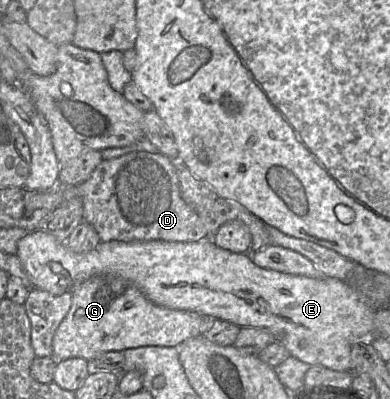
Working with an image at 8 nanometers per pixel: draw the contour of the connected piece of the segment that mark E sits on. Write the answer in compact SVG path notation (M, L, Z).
M36 230L29 232L26 236L21 238L17 243L17 257L21 260L26 268L32 283L32 287L47 291L53 295L61 295L65 292L71 292L76 286L88 280L89 278L99 274L117 274L122 278L132 282L136 285L149 300L155 304L183 311L192 311L202 315L214 317L215 319L225 320L233 323L241 328L256 327L265 328L274 334L276 341L279 341L289 351L290 355L298 360L309 365L321 365L338 372L345 372L351 370L351 346L354 342L365 340L373 336L373 317L374 310L372 310L358 294L344 281L332 277L310 278L302 275L293 275L276 270L265 269L255 265L251 260L251 254L234 253L226 249L216 246L212 239L205 239L197 242L164 242L164 241L133 241L121 242L110 241L100 242L99 245L86 253L74 253L70 251L62 242L59 242L53 235L44 230Z

